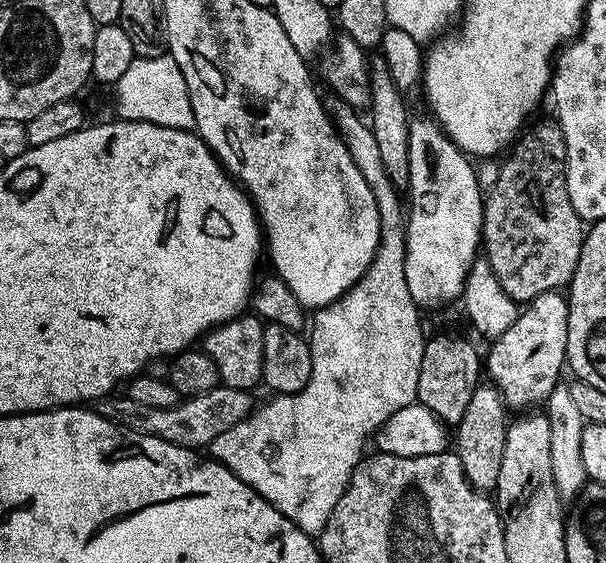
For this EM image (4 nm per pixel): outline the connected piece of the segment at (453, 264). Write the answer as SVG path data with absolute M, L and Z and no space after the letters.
M429 115L425 117L414 116L409 123L408 129L408 171L409 171L409 188L407 197L411 199L411 205L407 207L406 235L405 235L405 259L404 270L406 272L407 291L411 294L411 299L416 303L420 310L435 309L447 305L457 300L464 294L466 277L470 269L477 260L481 247L482 231L482 211L484 209L484 192L480 181L477 178L476 168L472 160L454 143L445 133L445 130L438 124L436 118Z

